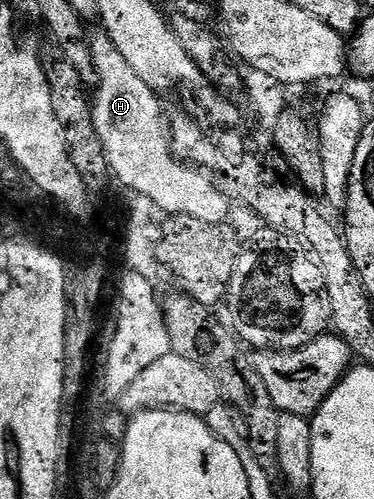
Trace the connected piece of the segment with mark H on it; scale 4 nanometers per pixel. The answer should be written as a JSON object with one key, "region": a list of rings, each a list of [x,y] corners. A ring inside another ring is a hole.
{"region":[[[107,33],[92,34],[90,45],[92,48],[92,59],[96,69],[96,85],[90,101],[92,105],[92,116],[94,128],[97,129],[98,137],[105,149],[105,156],[108,160],[108,167],[111,170],[111,177],[118,180],[124,186],[129,186],[129,191],[141,194],[154,200],[168,216],[174,214],[189,214],[198,220],[207,222],[223,222],[229,216],[228,205],[230,199],[227,194],[220,191],[216,185],[213,175],[197,168],[192,164],[185,164],[172,152],[172,144],[168,137],[168,122],[164,110],[160,107],[161,95],[150,89],[146,80],[142,80],[126,64],[122,52],[114,48],[114,44],[108,38]]]}

